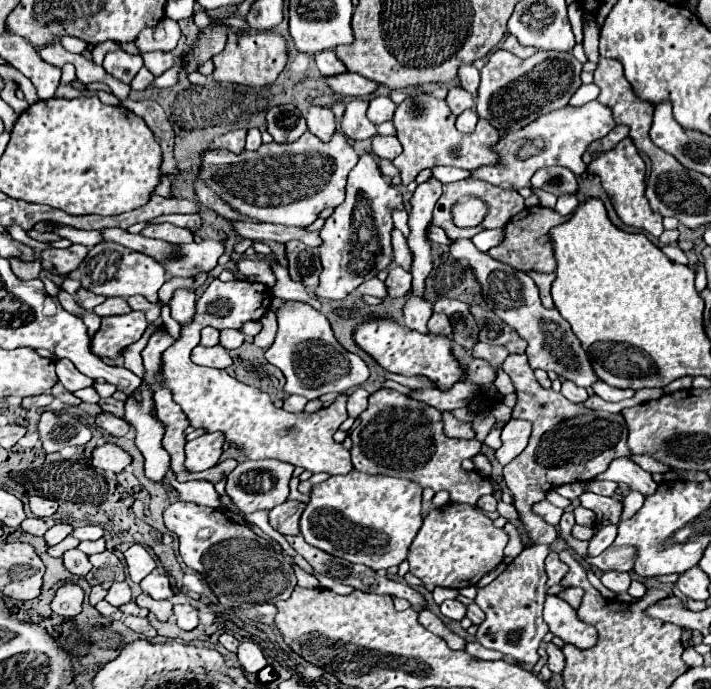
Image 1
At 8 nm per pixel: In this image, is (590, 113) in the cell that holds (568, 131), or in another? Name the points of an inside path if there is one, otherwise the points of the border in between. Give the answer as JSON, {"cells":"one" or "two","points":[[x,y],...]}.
{"cells":"one","points":[[577,119]]}

